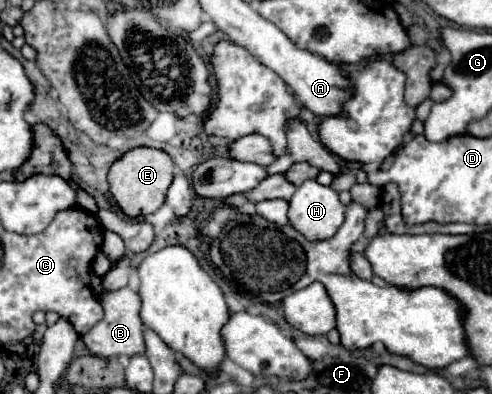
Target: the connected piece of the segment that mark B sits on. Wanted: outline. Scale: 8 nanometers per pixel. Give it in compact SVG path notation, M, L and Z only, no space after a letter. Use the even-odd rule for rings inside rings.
M122 288L122 290L100 290L100 292L94 292L98 296L98 302L102 304L104 308L104 318L94 324L84 336L84 344L86 348L96 354L96 356L102 356L102 358L108 358L108 356L120 356L120 354L126 354L126 356L136 356L136 354L144 354L144 338L142 338L142 332L144 332L144 324L138 316L140 312L140 296L136 292L132 292L130 288Z

